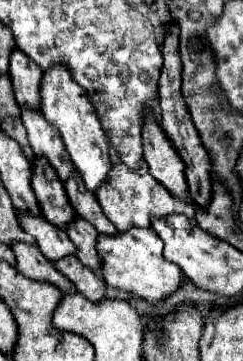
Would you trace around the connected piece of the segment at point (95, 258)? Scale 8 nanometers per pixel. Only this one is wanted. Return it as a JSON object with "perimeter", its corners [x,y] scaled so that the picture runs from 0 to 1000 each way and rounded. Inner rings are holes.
{"perimeter":[[[309,601],[276,629],[267,629],[284,662],[300,668],[300,679],[317,684],[309,695],[309,712],[374,740],[374,745],[407,745],[416,740],[416,717],[407,717],[407,701],[391,690],[391,673],[399,673],[399,640],[374,618],[358,618],[342,601]]]}

